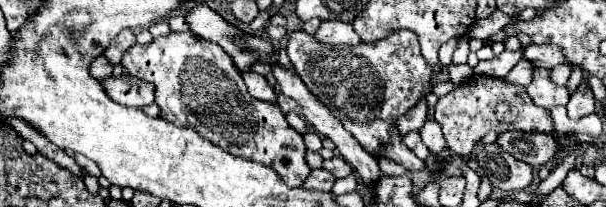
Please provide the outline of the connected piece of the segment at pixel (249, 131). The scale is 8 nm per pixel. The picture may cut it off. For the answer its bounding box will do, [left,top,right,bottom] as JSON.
[121,31,311,187]

